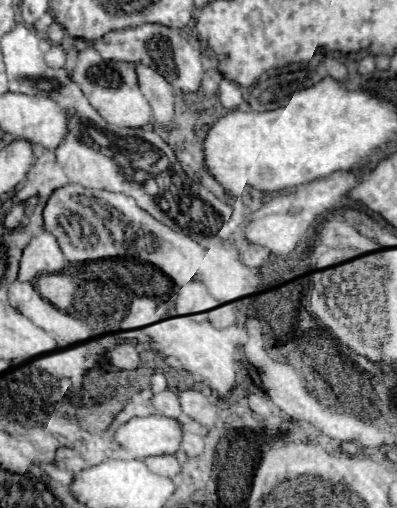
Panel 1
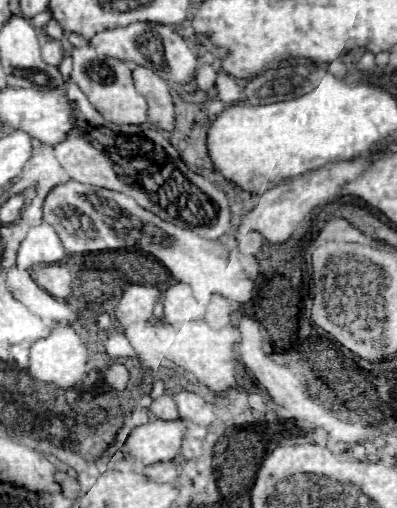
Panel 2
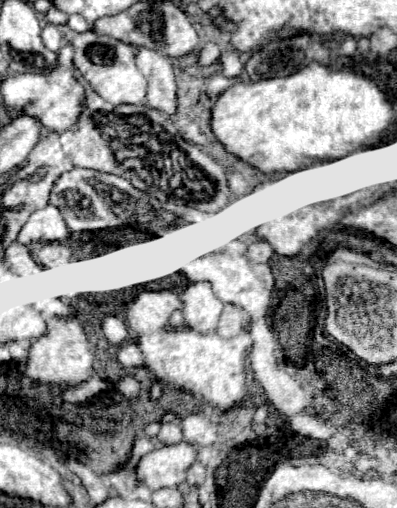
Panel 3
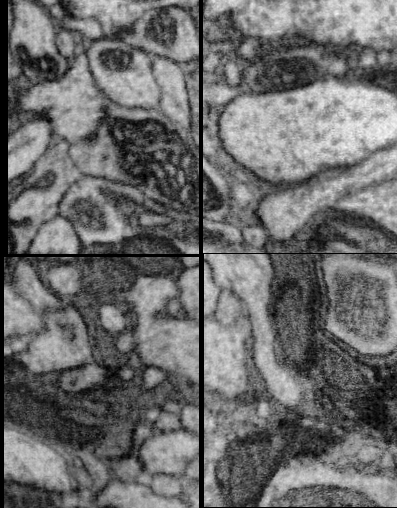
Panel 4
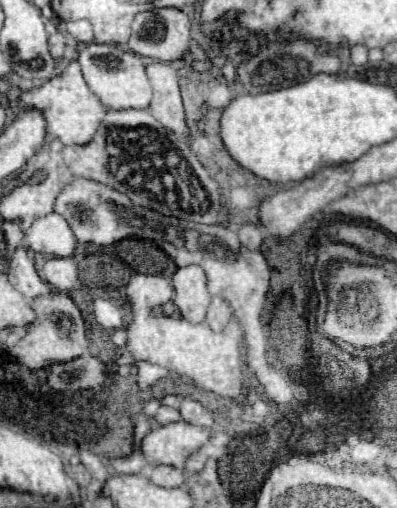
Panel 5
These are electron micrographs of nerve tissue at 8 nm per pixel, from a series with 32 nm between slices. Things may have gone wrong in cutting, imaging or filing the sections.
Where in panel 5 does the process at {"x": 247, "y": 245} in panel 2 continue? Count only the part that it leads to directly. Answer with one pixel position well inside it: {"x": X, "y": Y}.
{"x": 251, "y": 234}

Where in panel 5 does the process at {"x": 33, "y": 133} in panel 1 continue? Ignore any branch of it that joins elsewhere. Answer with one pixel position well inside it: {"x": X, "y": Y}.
{"x": 73, "y": 113}

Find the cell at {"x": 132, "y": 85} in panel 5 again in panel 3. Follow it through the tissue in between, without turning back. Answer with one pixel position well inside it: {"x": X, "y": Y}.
{"x": 110, "y": 66}

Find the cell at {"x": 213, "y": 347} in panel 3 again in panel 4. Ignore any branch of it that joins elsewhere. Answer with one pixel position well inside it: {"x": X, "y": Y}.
{"x": 219, "y": 355}

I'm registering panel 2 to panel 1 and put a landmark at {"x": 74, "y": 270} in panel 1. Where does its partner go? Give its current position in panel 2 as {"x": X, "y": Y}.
{"x": 71, "y": 261}

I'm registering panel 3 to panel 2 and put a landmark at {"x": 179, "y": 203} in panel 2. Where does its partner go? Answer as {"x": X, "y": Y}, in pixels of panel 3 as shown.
{"x": 176, "y": 181}

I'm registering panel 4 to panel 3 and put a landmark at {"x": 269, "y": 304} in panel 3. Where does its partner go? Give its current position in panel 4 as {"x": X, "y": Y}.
{"x": 266, "y": 295}

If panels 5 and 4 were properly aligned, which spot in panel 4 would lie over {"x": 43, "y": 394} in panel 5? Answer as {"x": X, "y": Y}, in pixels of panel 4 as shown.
{"x": 48, "y": 396}

